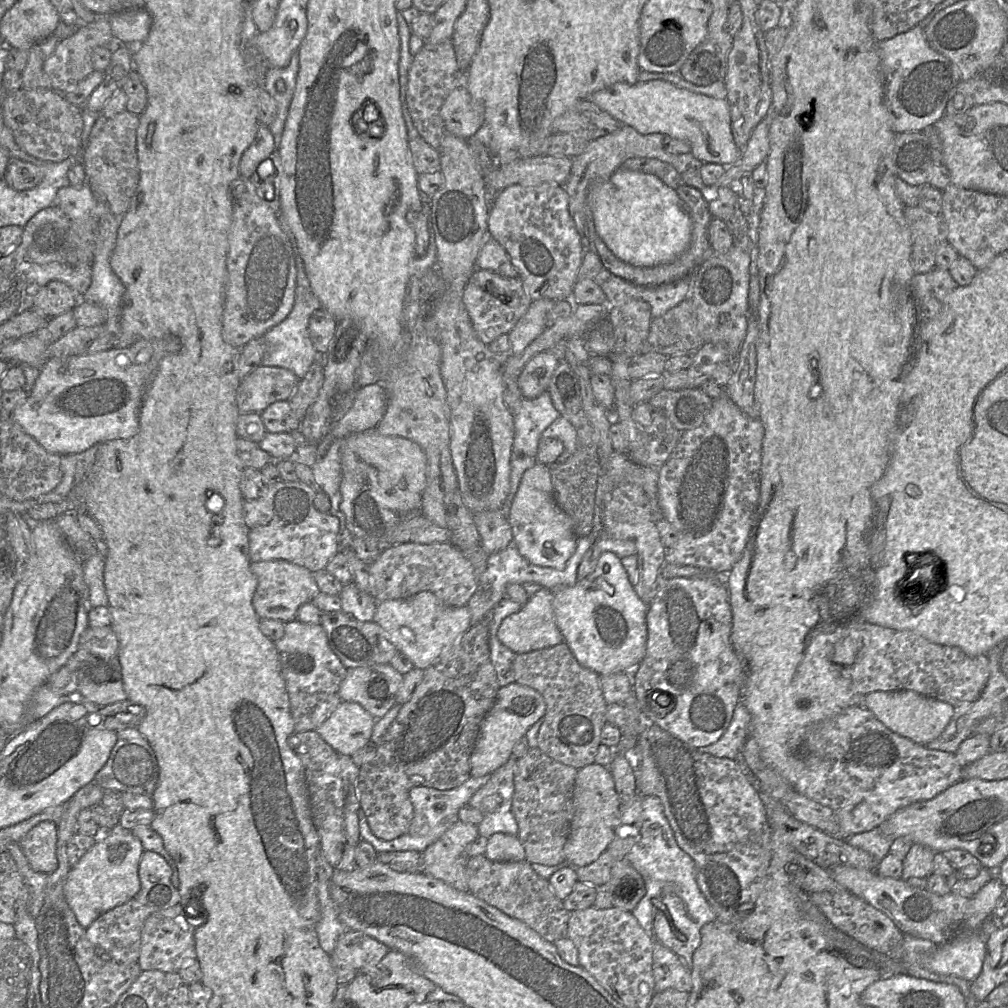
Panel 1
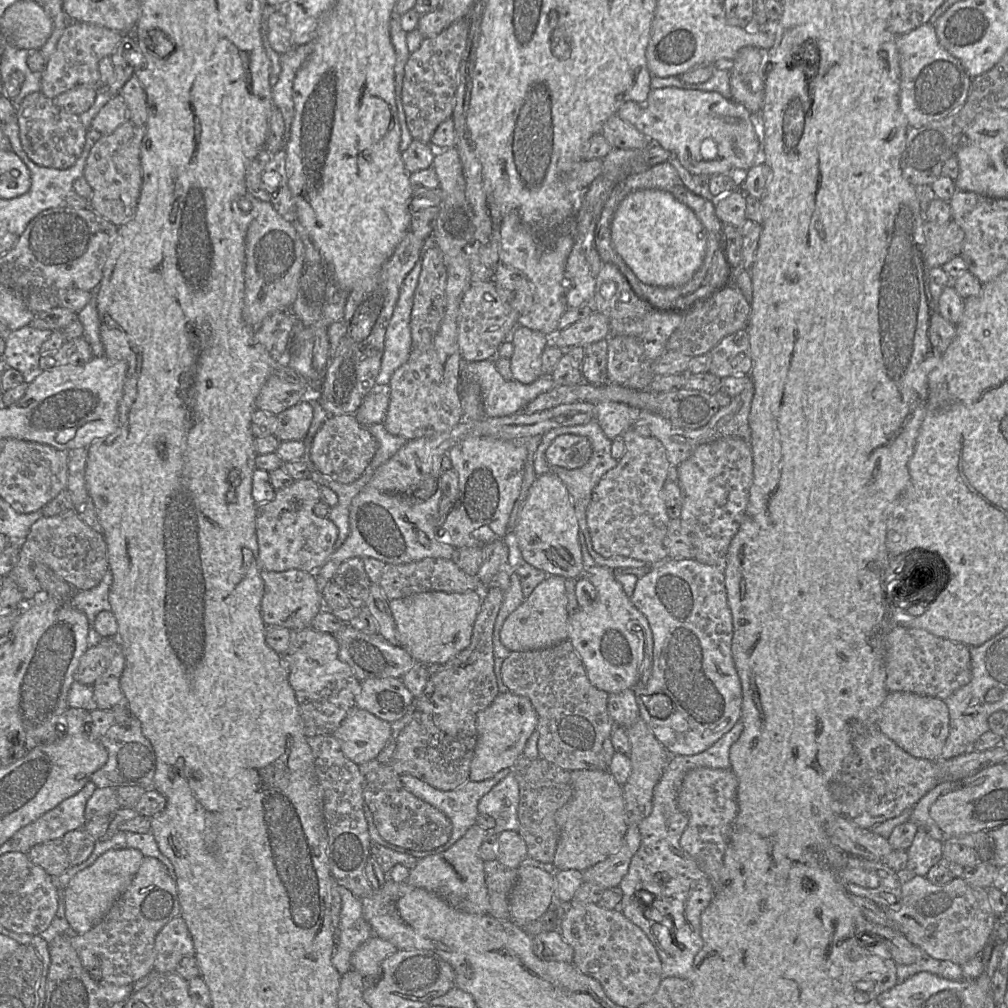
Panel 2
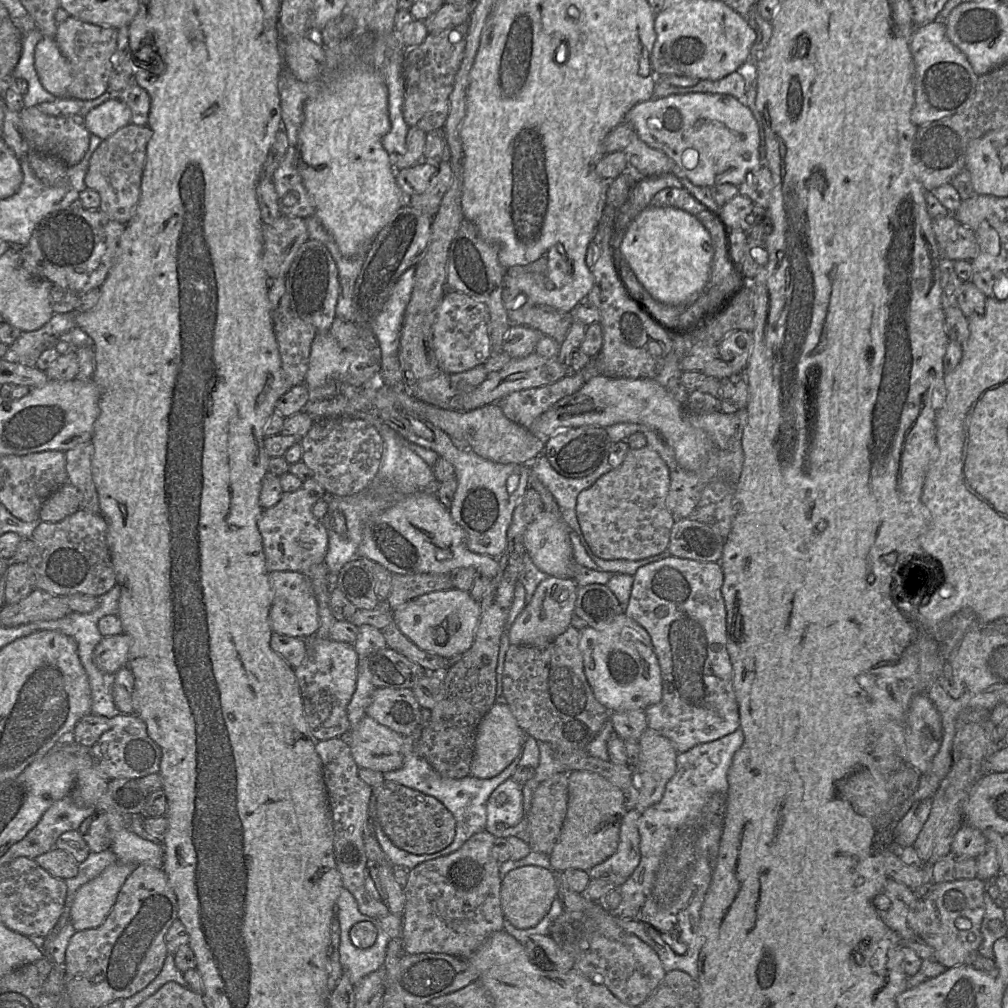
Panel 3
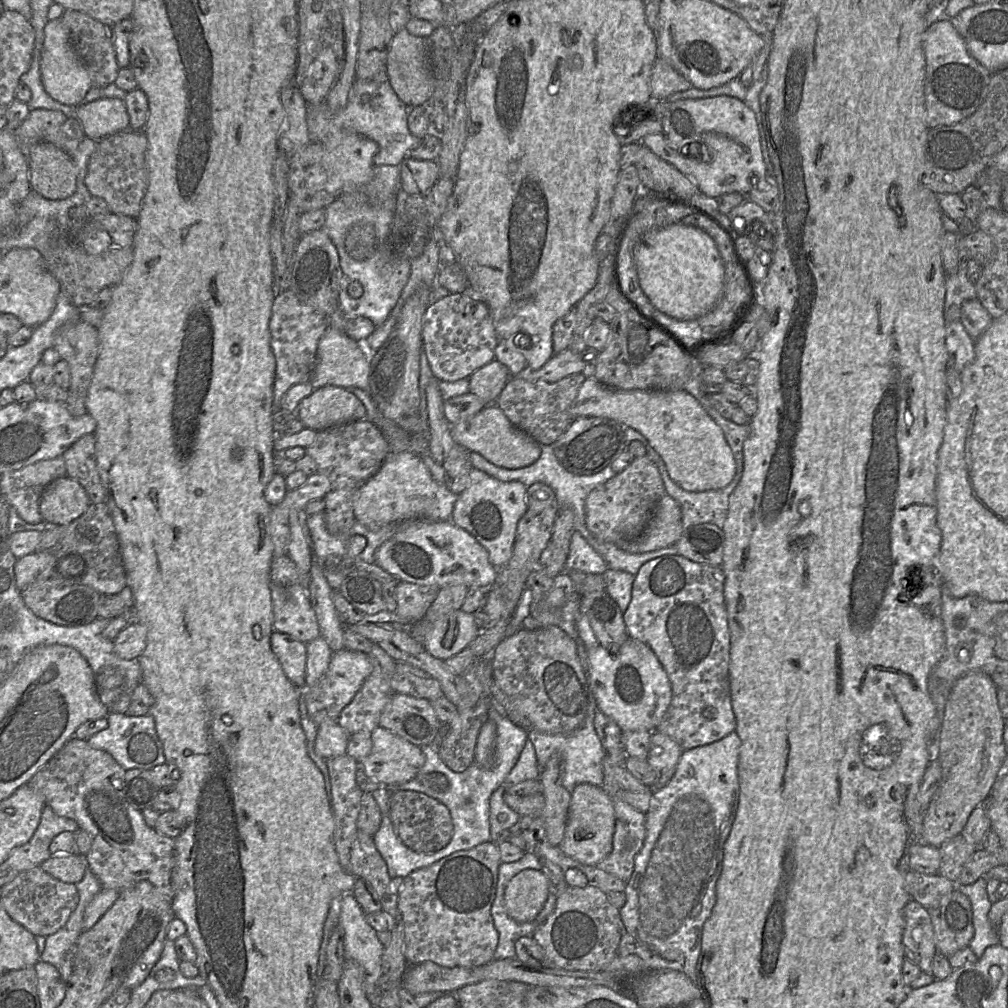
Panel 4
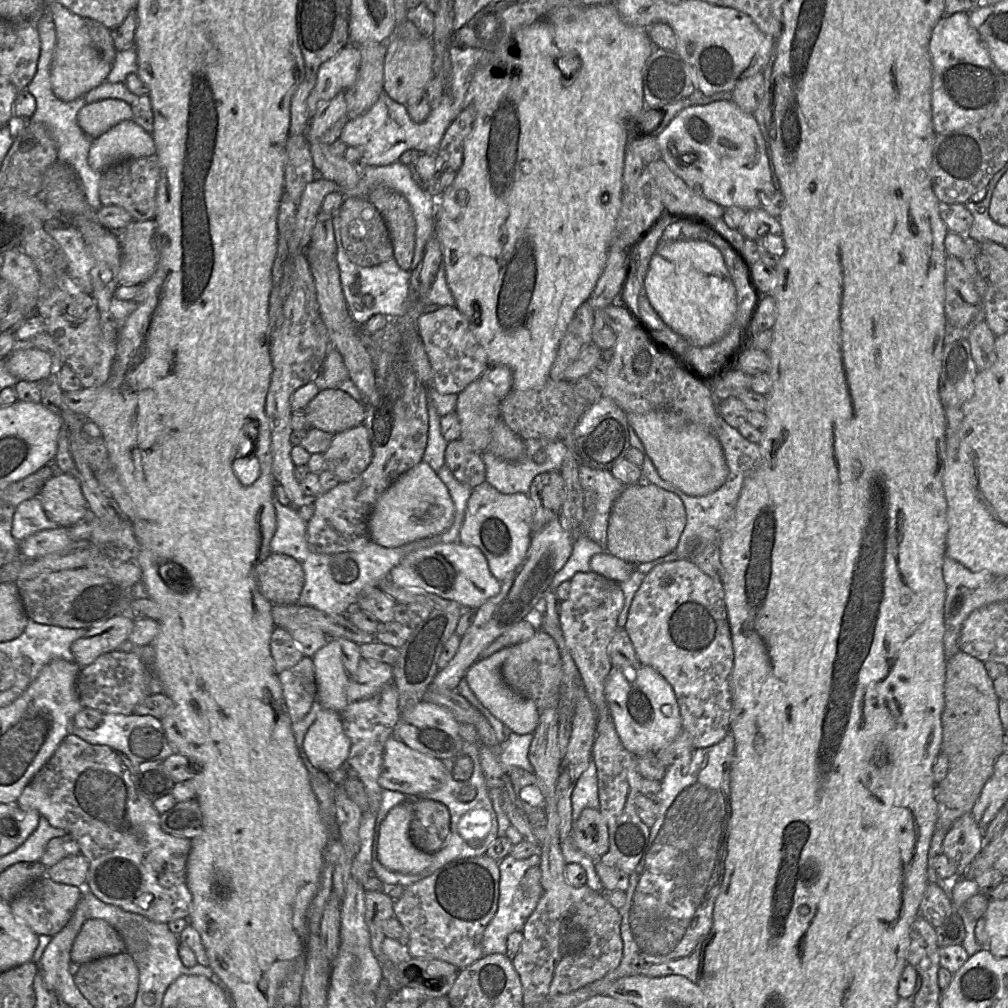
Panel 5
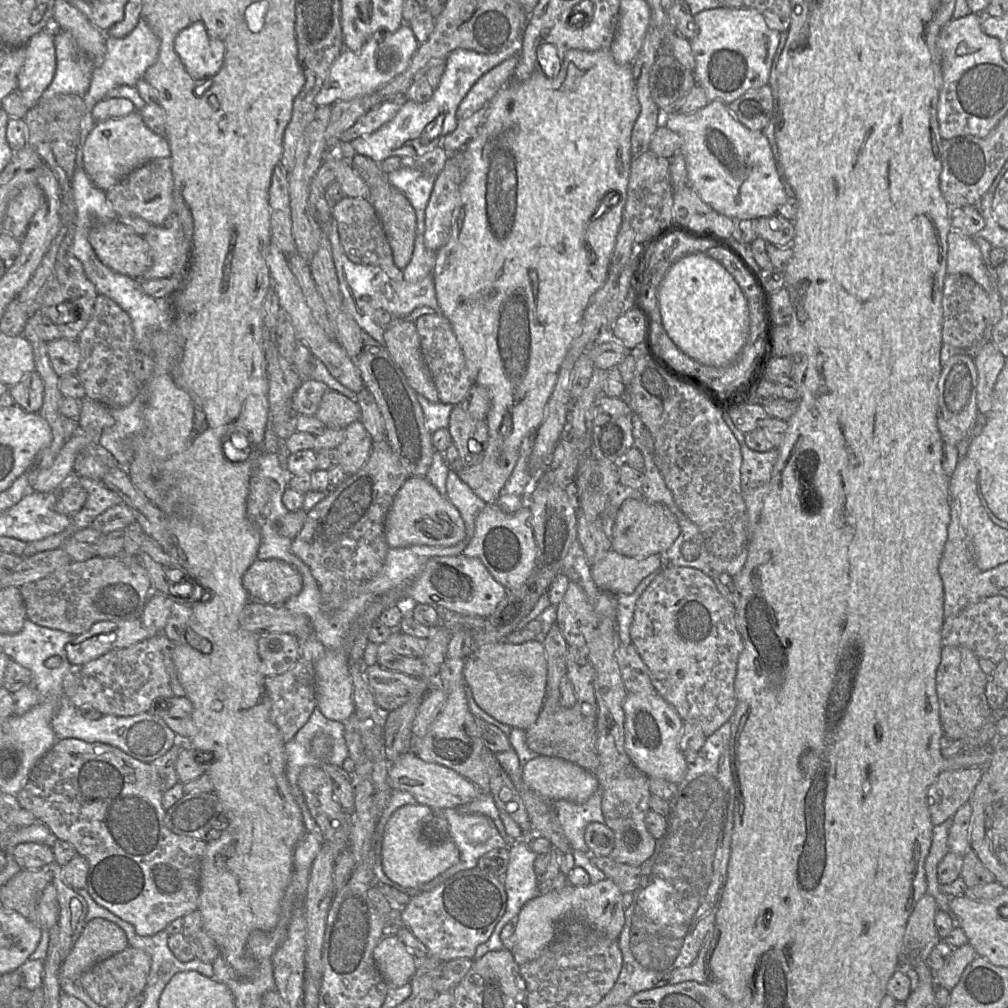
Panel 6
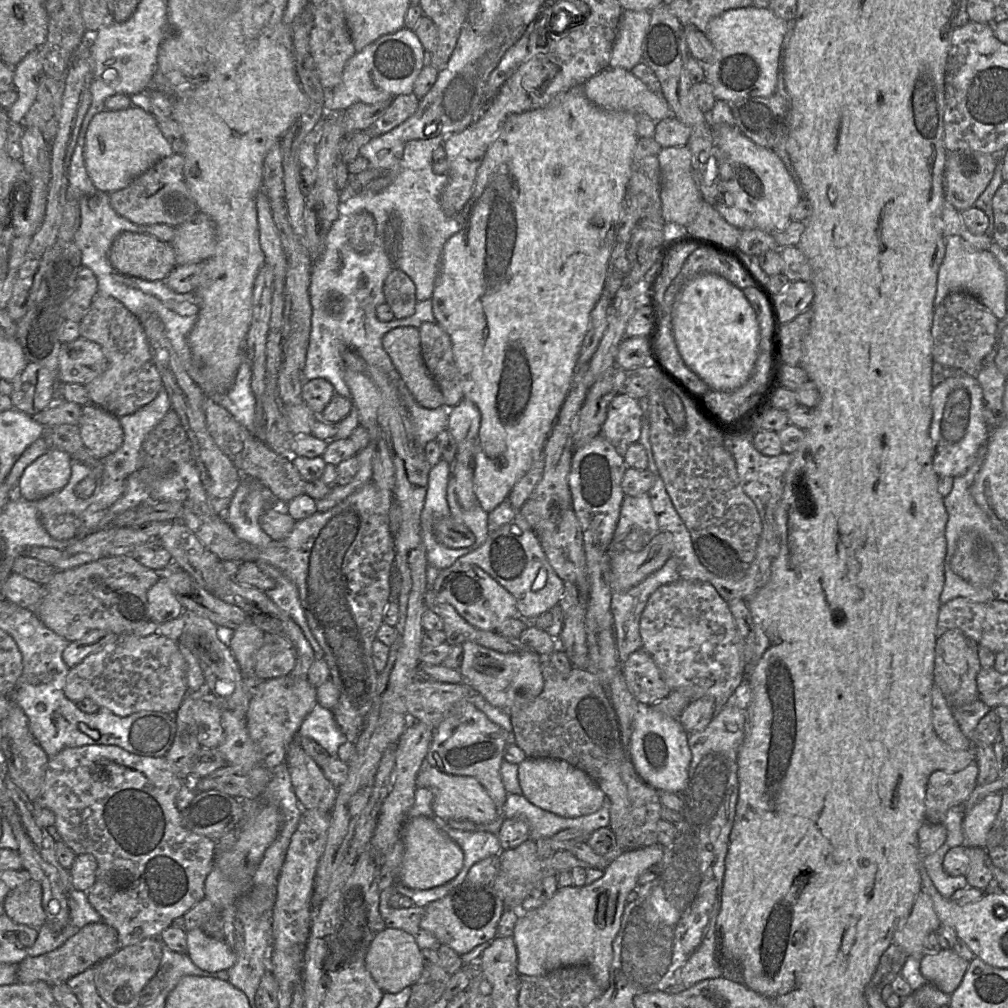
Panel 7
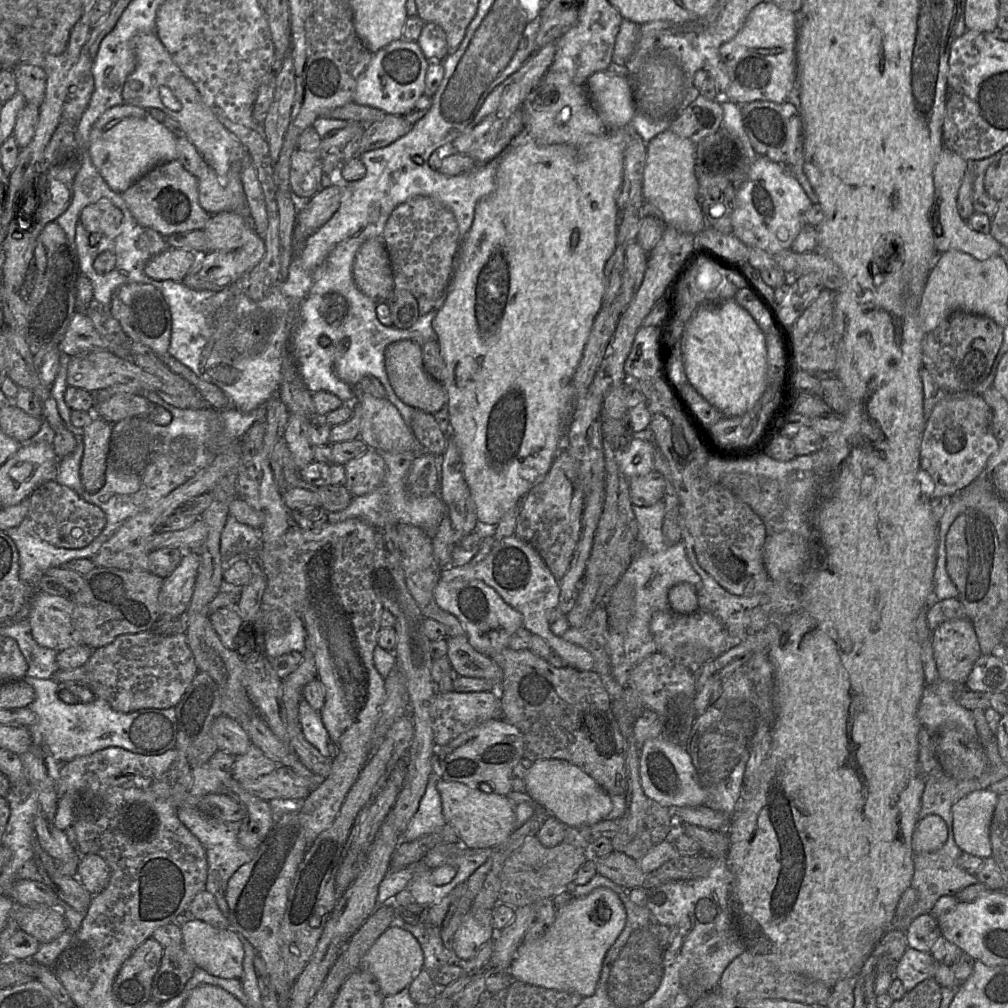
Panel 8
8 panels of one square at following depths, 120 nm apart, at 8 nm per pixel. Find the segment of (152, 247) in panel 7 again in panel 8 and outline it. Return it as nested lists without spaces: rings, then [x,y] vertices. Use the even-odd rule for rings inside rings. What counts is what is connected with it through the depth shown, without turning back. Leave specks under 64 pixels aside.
[[[169,247],[148,261],[145,274],[155,280],[181,282],[198,258],[199,255],[189,250]]]

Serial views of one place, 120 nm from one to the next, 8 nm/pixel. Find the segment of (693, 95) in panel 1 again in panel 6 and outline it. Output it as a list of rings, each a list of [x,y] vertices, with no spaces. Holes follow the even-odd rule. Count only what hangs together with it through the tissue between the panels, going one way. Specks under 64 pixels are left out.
[[[711,101],[707,106],[692,114],[670,114],[666,127],[678,133],[682,138],[682,147],[679,153],[684,156],[686,162],[689,185],[707,205],[719,214],[727,216],[733,220],[758,219],[760,217],[776,214],[778,208],[787,202],[788,195],[786,194],[785,188],[780,180],[776,160],[767,137],[762,131],[753,131],[741,124],[725,103],[721,101]]]

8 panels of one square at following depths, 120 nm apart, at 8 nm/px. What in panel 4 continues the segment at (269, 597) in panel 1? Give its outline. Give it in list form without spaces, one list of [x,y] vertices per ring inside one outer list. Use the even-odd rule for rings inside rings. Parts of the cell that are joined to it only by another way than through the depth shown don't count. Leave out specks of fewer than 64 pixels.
[[[301,583],[291,586],[271,584],[273,630],[285,633],[294,639],[307,644],[320,636],[319,623],[312,608],[309,596]]]

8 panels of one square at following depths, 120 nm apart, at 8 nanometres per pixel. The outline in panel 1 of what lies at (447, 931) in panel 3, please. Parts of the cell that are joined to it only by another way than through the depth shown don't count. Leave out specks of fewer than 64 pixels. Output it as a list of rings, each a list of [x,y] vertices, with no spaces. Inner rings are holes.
[[[457,821],[422,852],[423,873],[456,890],[469,892],[465,849],[478,836],[477,825]]]

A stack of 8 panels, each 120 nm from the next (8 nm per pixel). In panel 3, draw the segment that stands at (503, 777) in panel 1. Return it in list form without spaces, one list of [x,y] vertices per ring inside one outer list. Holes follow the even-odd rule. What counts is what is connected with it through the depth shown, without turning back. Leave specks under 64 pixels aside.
[[[508,778],[493,790],[486,804],[486,826],[502,822],[513,827],[525,817],[522,786]]]

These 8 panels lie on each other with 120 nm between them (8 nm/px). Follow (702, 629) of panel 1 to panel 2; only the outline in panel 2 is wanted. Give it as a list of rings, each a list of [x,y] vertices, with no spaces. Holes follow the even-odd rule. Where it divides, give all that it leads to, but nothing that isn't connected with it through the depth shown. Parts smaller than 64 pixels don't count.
[[[693,558],[671,559],[649,564],[648,572],[638,578],[631,602],[647,618],[653,638],[653,664],[647,681],[637,683],[633,690],[640,717],[649,726],[657,740],[670,755],[692,755],[711,747],[729,732],[741,717],[742,687],[731,652],[732,617],[727,604],[724,571],[721,566],[698,562]]]

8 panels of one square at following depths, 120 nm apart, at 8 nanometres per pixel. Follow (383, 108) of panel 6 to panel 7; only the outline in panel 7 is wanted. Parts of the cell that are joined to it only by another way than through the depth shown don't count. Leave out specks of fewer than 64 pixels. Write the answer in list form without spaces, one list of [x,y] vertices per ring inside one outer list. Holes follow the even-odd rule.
[[[413,93],[397,96],[390,102],[383,115],[376,122],[374,122],[366,131],[361,132],[370,133],[372,136],[378,136],[394,129],[395,127],[406,121],[417,111],[419,106],[419,100],[420,99]]]

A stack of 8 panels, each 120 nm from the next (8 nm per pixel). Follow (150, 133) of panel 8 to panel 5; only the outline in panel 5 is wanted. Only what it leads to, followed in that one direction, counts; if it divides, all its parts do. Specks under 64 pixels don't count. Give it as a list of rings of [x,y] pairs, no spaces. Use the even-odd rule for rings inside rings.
[[[131,119],[92,139],[88,161],[92,169],[104,172],[117,163],[154,154],[156,146],[152,134]]]

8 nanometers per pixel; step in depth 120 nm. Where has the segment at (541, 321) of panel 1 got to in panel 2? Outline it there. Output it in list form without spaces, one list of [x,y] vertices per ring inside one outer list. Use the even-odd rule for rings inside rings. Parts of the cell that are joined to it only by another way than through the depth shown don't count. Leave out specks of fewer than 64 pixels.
[[[520,325],[513,329],[509,336],[513,345],[513,354],[510,357],[512,380],[530,384],[545,375],[541,355],[550,338],[542,332]]]

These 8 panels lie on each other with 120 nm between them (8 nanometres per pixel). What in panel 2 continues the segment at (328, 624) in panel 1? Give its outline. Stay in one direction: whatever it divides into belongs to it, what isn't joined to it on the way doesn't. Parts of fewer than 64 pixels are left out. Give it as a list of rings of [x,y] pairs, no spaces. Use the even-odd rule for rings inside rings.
[[[345,623],[332,635],[339,646],[339,659],[351,667],[355,678],[359,682],[372,678],[393,677],[401,679],[416,662],[402,646],[390,644],[379,633],[367,634],[361,632],[349,623]]]

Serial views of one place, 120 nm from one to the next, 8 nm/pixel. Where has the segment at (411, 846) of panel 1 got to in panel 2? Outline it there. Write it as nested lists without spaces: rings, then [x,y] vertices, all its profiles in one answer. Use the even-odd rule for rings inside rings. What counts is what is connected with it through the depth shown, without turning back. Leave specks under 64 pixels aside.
[[[511,768],[503,769],[500,772],[498,772],[496,775],[494,775],[492,778],[484,780],[484,781],[472,781],[469,779],[462,786],[454,790],[449,790],[449,791],[436,789],[432,787],[431,785],[429,785],[428,783],[423,782],[422,780],[412,775],[409,775],[409,774],[401,775],[400,780],[403,786],[405,787],[405,789],[407,789],[409,792],[411,792],[413,795],[415,795],[419,799],[437,808],[448,817],[448,819],[450,820],[452,824],[452,832],[451,832],[450,838],[444,845],[437,847],[435,849],[428,850],[428,851],[413,851],[413,850],[405,849],[405,848],[402,848],[402,847],[393,845],[387,842],[380,836],[374,824],[368,824],[370,839],[372,842],[376,842],[388,849],[391,849],[399,853],[409,854],[418,860],[424,857],[433,855],[433,854],[443,852],[449,849],[455,842],[457,842],[471,826],[476,824],[476,819],[477,819],[477,816],[479,815],[479,811],[478,811],[479,800],[485,794],[487,794],[492,789],[492,787],[494,787],[497,783],[503,780],[510,773],[510,771],[511,771]]]

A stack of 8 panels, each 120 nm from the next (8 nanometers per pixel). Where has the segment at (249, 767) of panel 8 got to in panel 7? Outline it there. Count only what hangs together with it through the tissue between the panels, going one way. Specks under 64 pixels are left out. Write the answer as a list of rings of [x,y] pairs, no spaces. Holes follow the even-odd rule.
[[[288,674],[257,683],[252,690],[246,721],[249,736],[261,752],[263,766],[272,770],[285,761],[288,745],[295,739],[301,724],[316,703],[316,688],[308,678]]]

